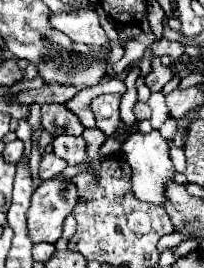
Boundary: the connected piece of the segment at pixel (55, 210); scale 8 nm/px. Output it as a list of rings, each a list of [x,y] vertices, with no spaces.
[[[45,180],[31,198],[27,230],[33,244],[55,244],[63,232],[63,220],[77,202],[77,190],[69,180]]]

